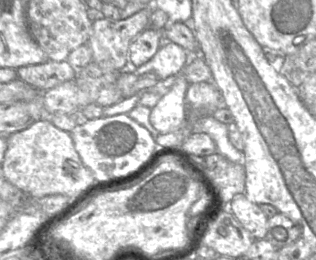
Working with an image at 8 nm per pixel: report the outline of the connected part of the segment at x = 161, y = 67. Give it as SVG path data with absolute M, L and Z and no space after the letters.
M170 41L168 43L162 43L158 51L155 53L155 55L149 61L138 67L134 66L129 61L129 53L128 53L128 62L124 67L124 69L121 71L133 72L137 75L142 75L146 72L153 72L157 75L158 80L162 80L169 76L182 73L183 68L185 67L185 61L186 61L185 49L179 46L178 44L175 44Z

